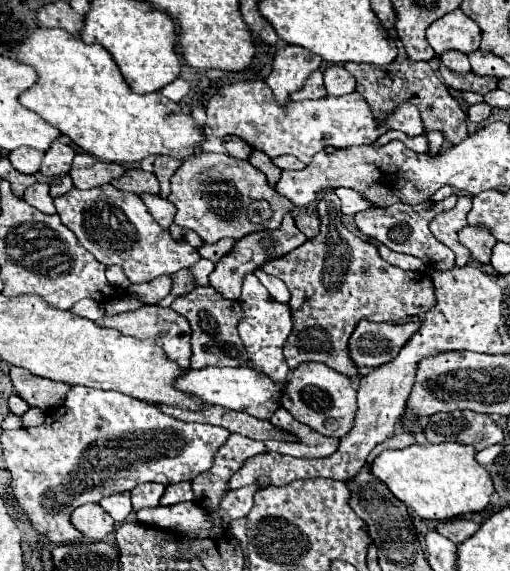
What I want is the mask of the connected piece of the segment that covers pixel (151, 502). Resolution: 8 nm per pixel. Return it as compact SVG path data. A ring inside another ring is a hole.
M145 482L145 484L139 484L131 490L133 494L133 509L135 511L145 507L155 507L159 504L161 496L165 492L165 486L159 484L159 482Z

